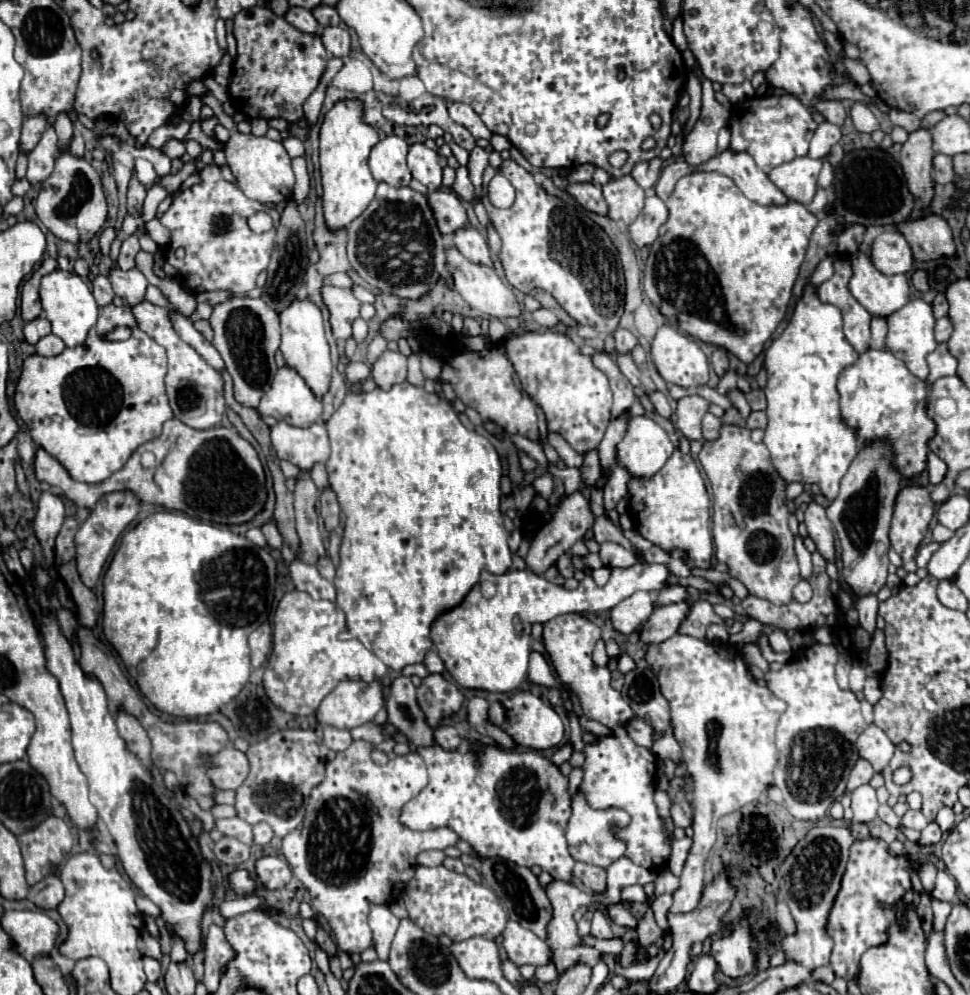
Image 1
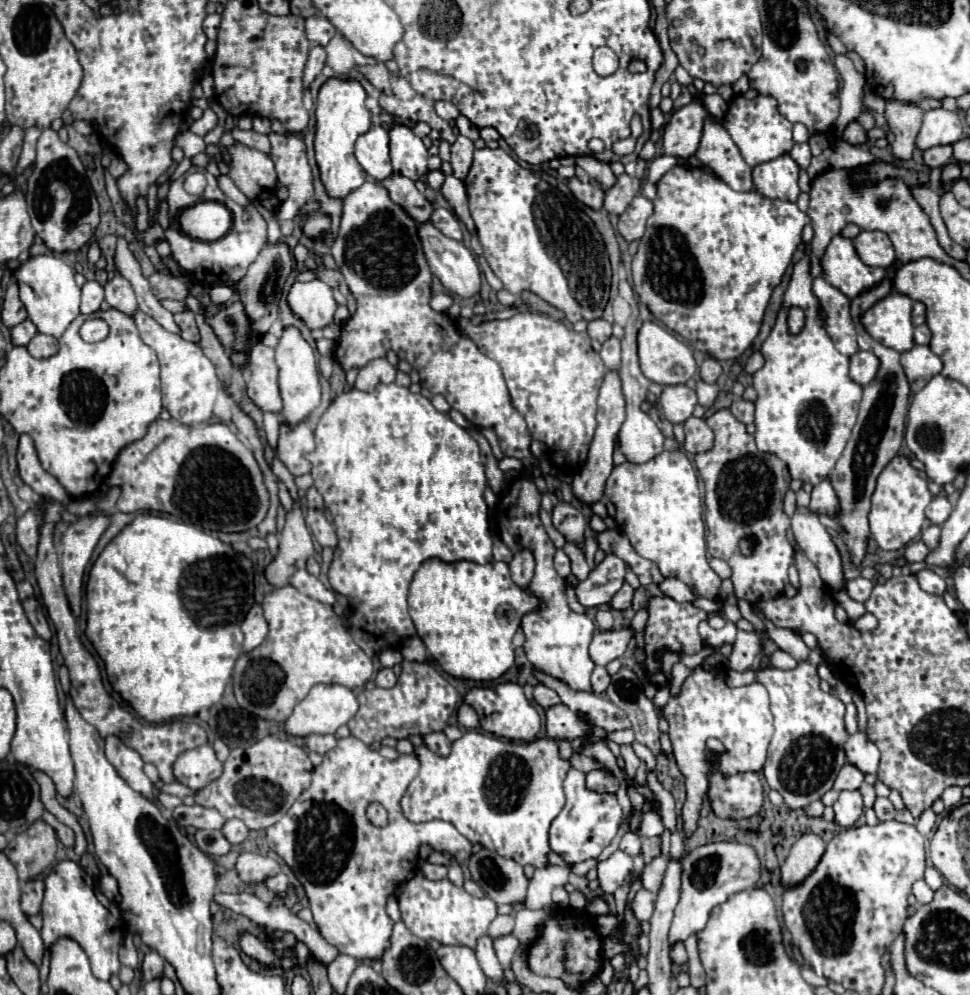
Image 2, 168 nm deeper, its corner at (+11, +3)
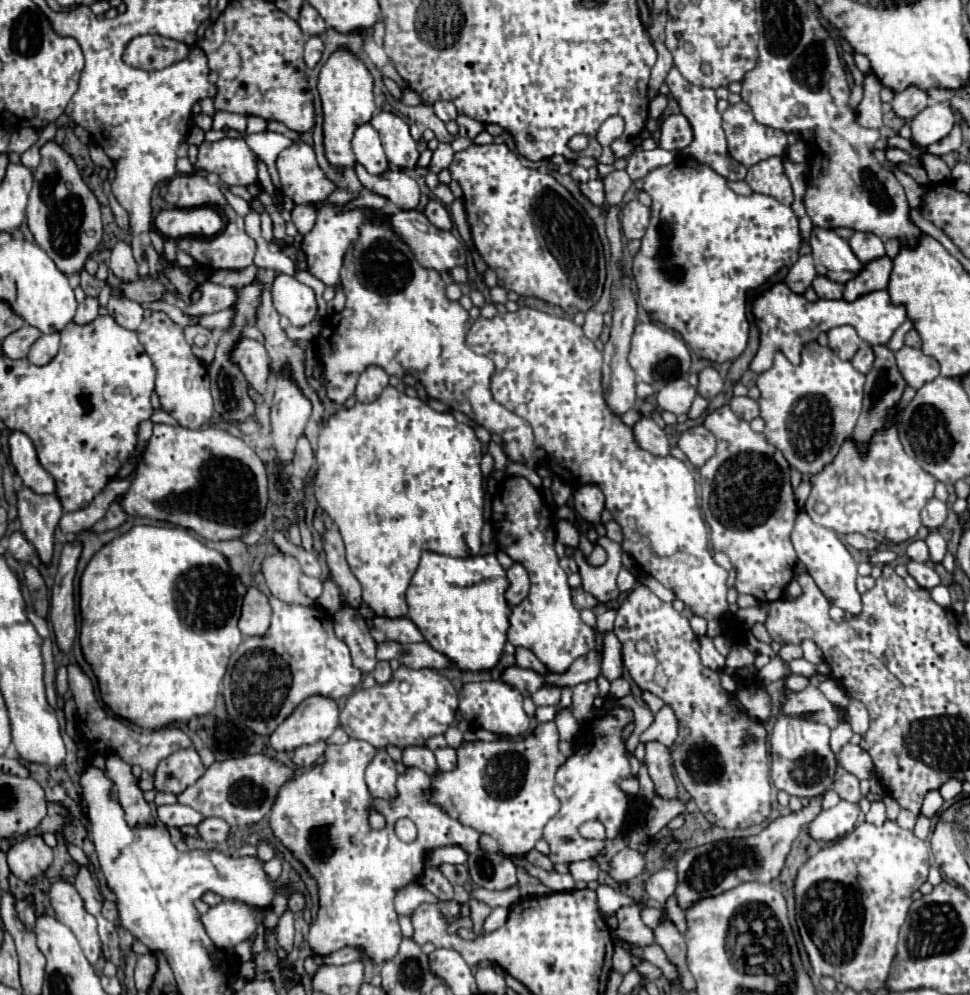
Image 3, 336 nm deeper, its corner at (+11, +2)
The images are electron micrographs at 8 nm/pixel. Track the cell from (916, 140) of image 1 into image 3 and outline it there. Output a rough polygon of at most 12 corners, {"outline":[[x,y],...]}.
{"outline":[[916,85],[894,95],[892,109],[912,119],[928,107],[928,93]]}

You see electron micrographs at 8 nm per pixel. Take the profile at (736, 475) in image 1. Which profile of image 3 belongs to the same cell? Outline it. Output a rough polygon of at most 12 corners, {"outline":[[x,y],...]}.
{"outline":[[722,405],[700,469],[714,551],[762,603],[794,577],[790,465]]}

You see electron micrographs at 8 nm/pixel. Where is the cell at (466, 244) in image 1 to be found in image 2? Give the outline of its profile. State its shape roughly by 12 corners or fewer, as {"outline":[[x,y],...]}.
{"outline":[[436,208],[430,222],[448,238],[462,240],[460,220]]}

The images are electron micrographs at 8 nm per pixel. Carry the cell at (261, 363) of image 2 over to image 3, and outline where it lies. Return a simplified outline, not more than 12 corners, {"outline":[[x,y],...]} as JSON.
{"outline":[[244,337],[232,349],[248,383],[264,393],[270,359],[260,341]]}

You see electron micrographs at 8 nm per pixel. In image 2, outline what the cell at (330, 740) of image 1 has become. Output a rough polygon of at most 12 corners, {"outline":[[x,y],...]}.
{"outline":[[310,734],[306,748],[326,754],[336,746],[334,734]]}

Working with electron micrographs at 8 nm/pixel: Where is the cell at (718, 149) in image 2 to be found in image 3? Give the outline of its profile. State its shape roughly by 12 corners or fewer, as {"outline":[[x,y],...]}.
{"outline":[[676,67],[666,85],[692,125],[684,149],[728,181],[746,177],[726,145],[714,89]]}

